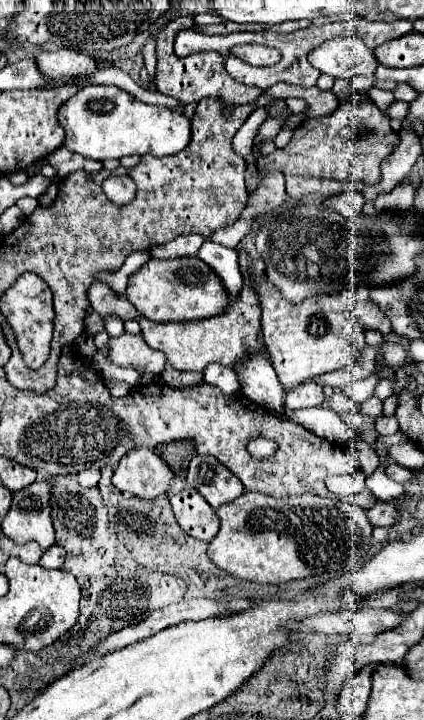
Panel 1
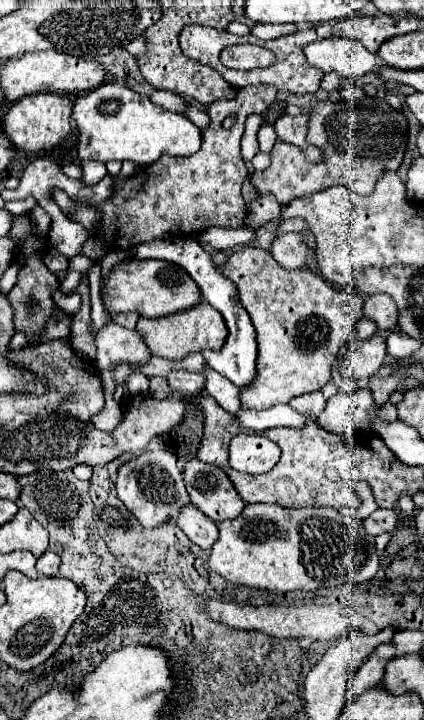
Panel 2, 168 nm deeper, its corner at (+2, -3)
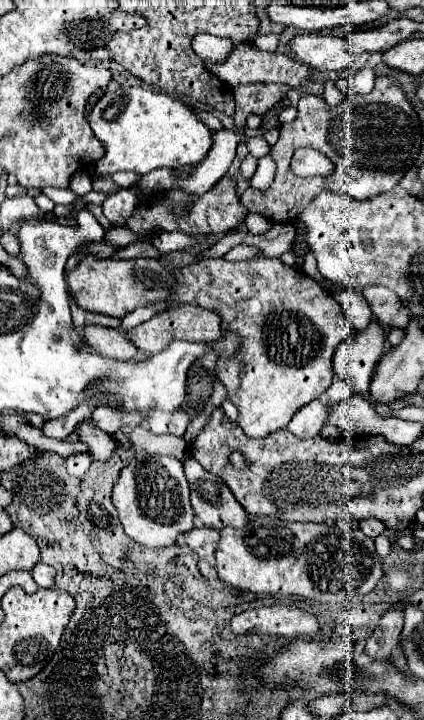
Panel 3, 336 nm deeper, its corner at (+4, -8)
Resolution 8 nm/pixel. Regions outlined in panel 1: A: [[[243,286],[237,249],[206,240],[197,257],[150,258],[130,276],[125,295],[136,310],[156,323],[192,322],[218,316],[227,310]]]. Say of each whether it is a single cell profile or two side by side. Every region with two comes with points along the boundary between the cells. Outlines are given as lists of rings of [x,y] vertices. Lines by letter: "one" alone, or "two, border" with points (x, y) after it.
A: two, border (197, 257), (222, 280), (225, 290), (231, 298)

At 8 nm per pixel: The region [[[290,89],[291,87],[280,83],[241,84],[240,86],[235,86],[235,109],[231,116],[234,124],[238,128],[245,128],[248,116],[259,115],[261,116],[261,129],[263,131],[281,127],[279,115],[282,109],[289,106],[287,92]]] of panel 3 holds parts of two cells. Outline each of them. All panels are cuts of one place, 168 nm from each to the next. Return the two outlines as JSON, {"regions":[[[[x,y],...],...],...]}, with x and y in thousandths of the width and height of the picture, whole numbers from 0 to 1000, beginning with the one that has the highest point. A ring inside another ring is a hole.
{"regions":[[[[660,115],[568,117],[552,121],[554,151],[545,161],[561,178],[578,178],[585,161],[620,161],[660,143],[686,121]]],[[[667,135],[660,143],[649,144],[644,150],[637,150],[632,156],[623,157],[620,161],[616,161],[616,179],[620,179],[620,182],[634,182],[639,178],[663,176],[658,160],[665,151],[677,150],[677,147],[682,147],[682,140],[677,135]]]]}

